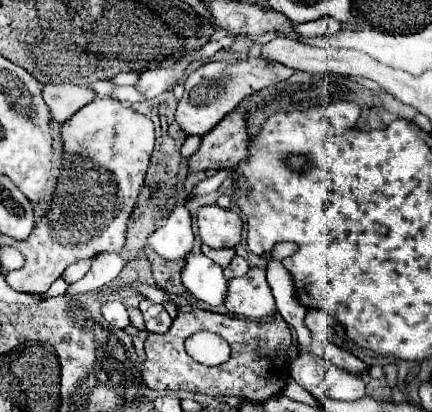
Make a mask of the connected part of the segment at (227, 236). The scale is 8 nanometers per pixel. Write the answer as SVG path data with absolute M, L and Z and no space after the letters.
M203 205L197 209L197 227L203 245L235 247L241 241L243 221L237 211L219 205Z

